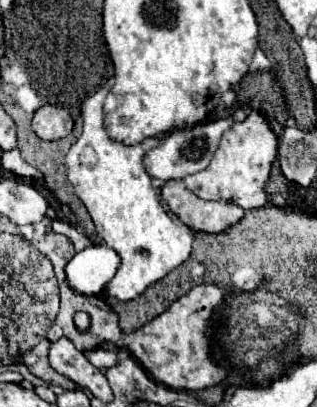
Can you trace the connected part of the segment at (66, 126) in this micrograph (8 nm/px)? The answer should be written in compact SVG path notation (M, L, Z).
M44 105L34 113L32 119L32 129L40 139L46 141L56 141L66 137L72 131L72 117L66 109L54 107L54 105Z

